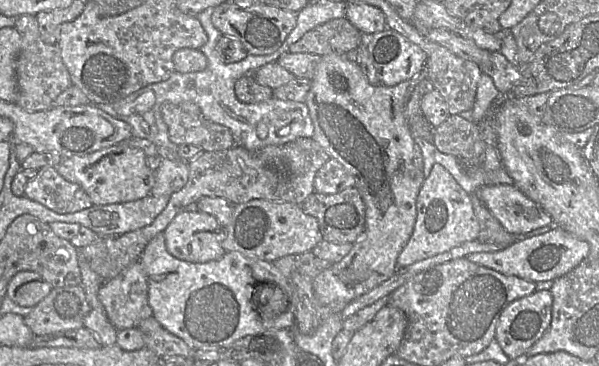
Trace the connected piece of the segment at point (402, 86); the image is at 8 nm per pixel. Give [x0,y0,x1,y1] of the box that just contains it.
[305,53,425,304]

